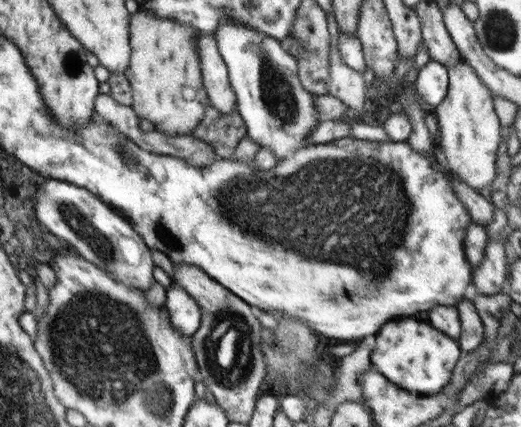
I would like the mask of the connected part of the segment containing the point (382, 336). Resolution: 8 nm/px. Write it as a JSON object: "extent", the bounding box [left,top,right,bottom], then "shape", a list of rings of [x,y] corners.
{"extent":[370,319,463,395],"shape":[[[401,319],[384,323],[376,335],[377,347],[370,355],[371,367],[383,373],[391,383],[401,389],[419,395],[433,395],[442,392],[449,386],[453,368],[463,355],[458,340],[453,341],[445,333],[433,329],[427,321]]]}

